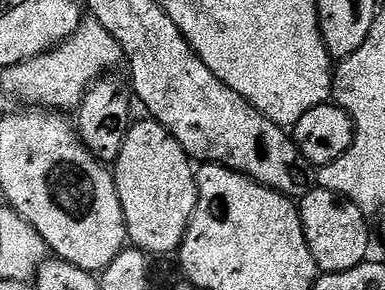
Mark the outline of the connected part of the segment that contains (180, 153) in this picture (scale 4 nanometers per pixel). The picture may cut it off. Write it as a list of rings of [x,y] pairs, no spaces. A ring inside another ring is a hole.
[[[150,118],[142,119],[132,123],[121,146],[121,154],[113,165],[117,194],[125,214],[127,238],[136,249],[146,254],[174,253],[183,243],[183,236],[197,206],[197,168],[165,126]]]

